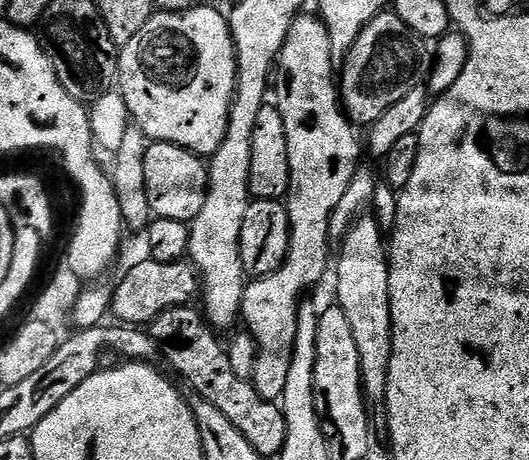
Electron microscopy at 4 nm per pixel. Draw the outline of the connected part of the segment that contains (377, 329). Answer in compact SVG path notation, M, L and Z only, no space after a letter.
M366 214L354 221L354 227L351 228L350 233L346 239L341 241L339 250L336 252L336 264L338 260L338 300L336 306L340 310L344 310L344 314L348 318L348 322L352 326L352 335L356 342L356 351L360 354L360 370L362 371L362 387L363 391L369 396L371 401L378 400L378 402L386 399L386 375L388 374L388 366L392 362L392 306L390 305L390 261L388 259L388 244L384 239L382 228L374 221L373 215Z

